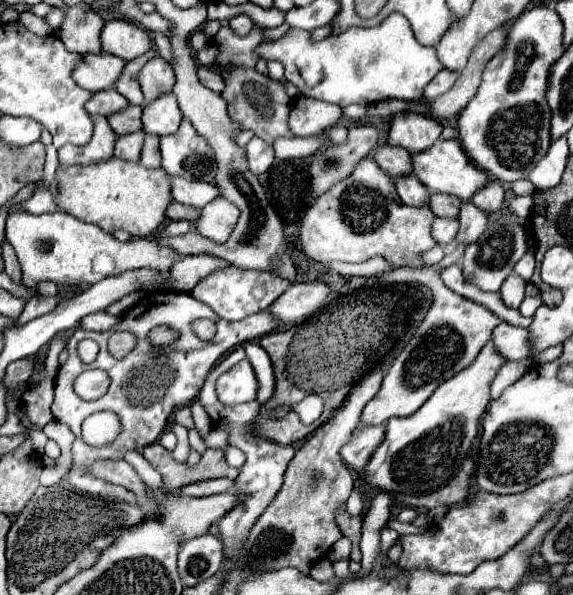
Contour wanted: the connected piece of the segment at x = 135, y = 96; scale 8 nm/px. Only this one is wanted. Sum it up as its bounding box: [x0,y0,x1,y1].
[115,50,157,104]

